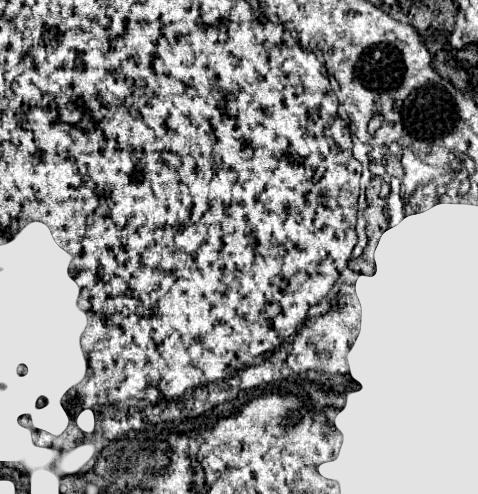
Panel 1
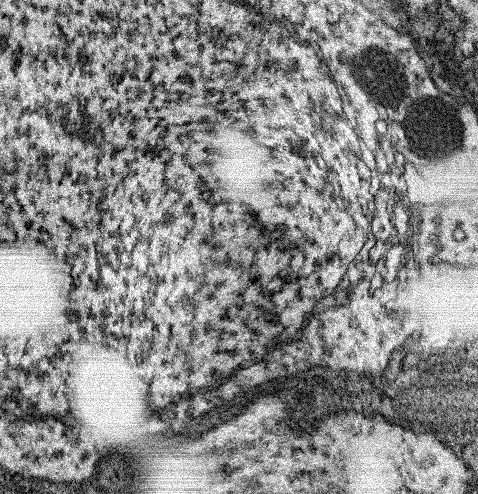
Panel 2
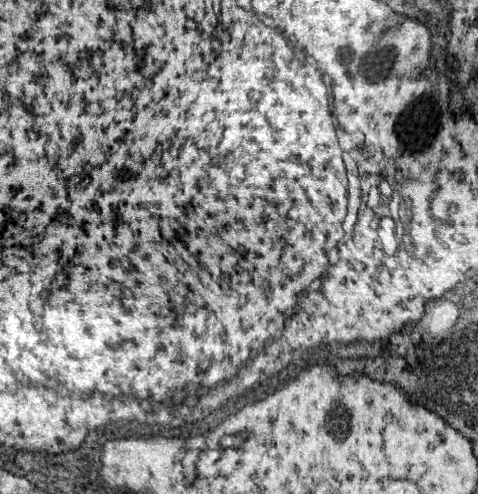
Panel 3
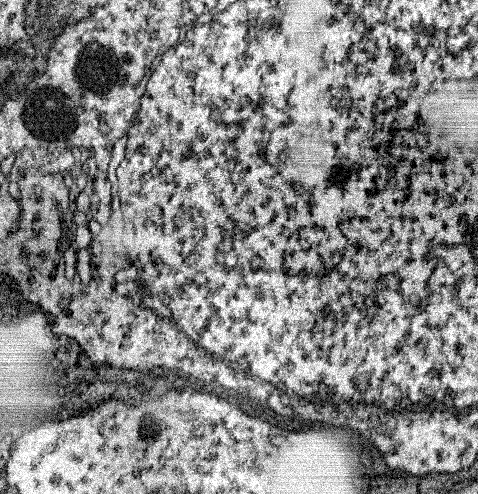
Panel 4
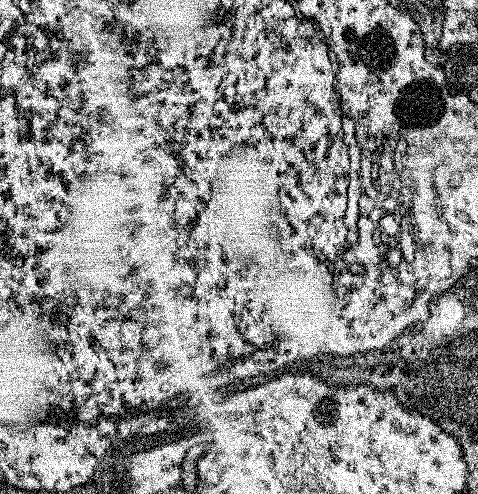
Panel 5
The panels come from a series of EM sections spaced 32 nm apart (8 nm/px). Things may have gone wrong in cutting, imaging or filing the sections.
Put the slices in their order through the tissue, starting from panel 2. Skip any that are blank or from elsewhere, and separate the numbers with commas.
2, 1, 4, 5, 3

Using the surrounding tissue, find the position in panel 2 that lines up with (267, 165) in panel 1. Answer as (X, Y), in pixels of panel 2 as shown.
(275, 155)

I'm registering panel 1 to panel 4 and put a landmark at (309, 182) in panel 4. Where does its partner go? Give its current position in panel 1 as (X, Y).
(168, 182)

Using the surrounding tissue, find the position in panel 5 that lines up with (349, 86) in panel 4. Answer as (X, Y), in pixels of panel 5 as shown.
(123, 75)

